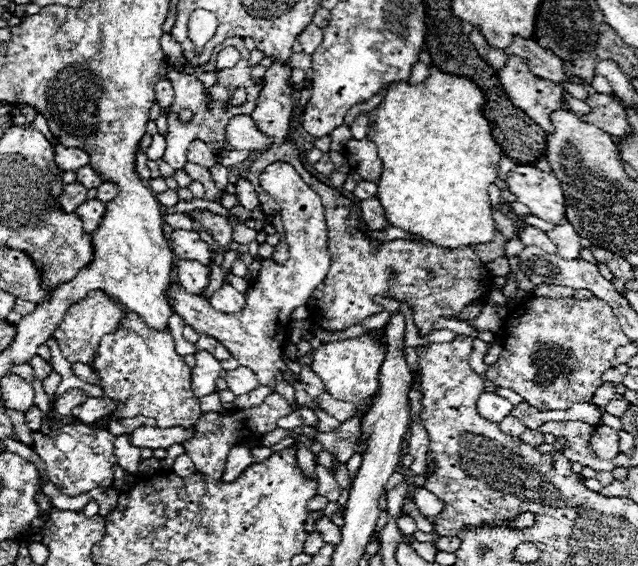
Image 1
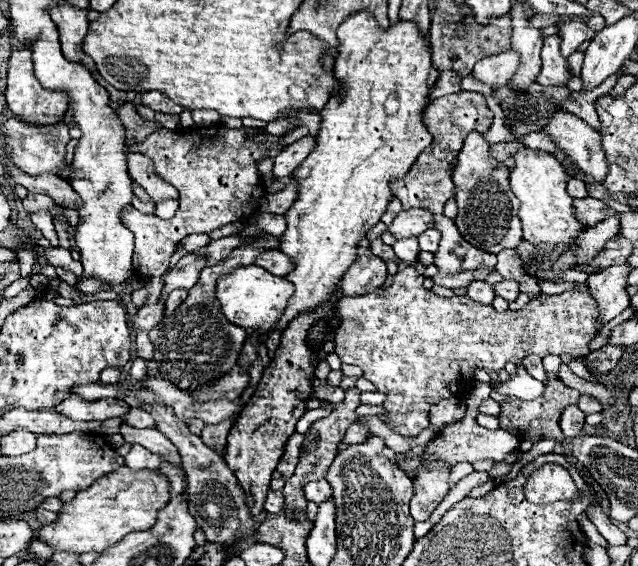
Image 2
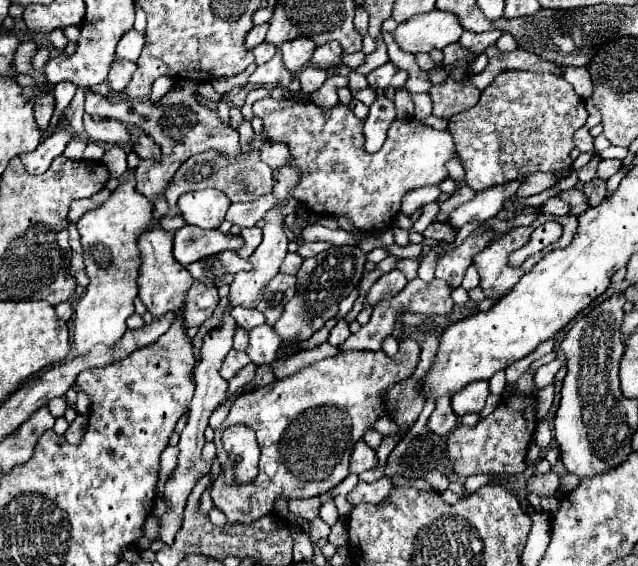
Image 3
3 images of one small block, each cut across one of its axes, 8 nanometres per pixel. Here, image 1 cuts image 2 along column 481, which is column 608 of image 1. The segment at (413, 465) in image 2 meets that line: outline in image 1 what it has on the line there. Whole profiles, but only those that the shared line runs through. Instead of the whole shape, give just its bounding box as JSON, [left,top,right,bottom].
[590,382,620,460]

